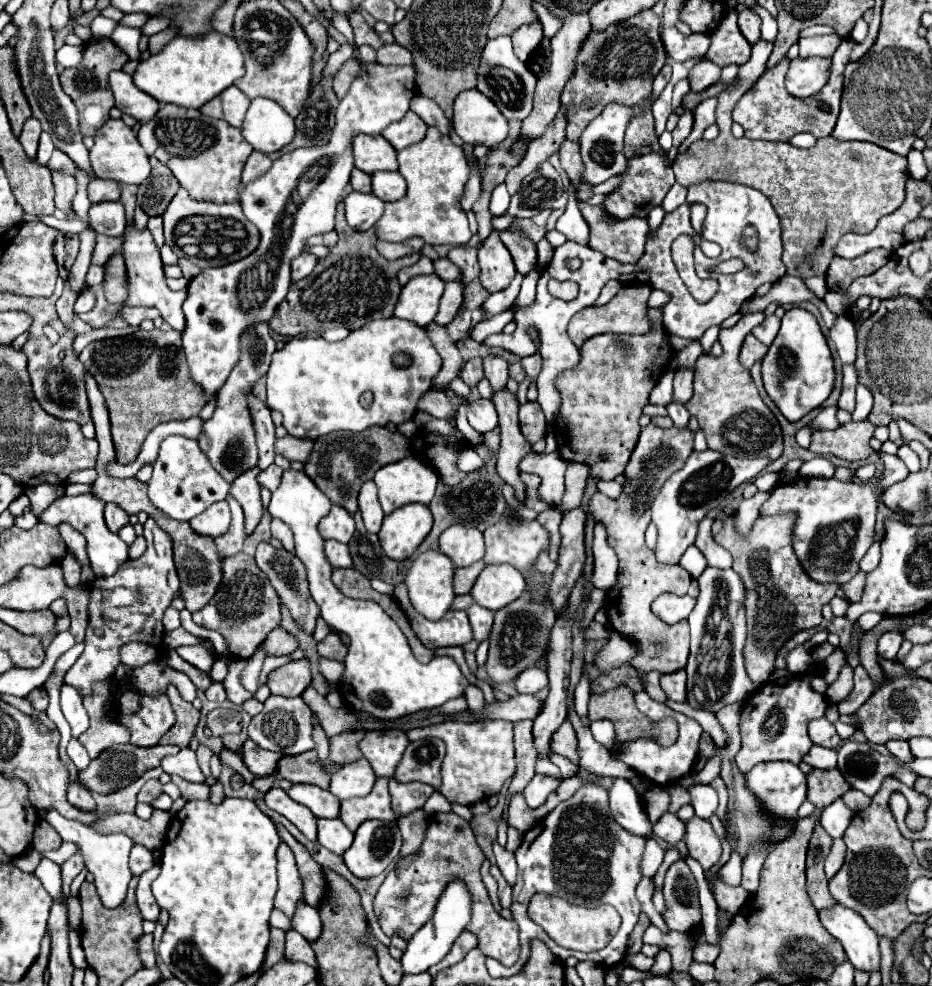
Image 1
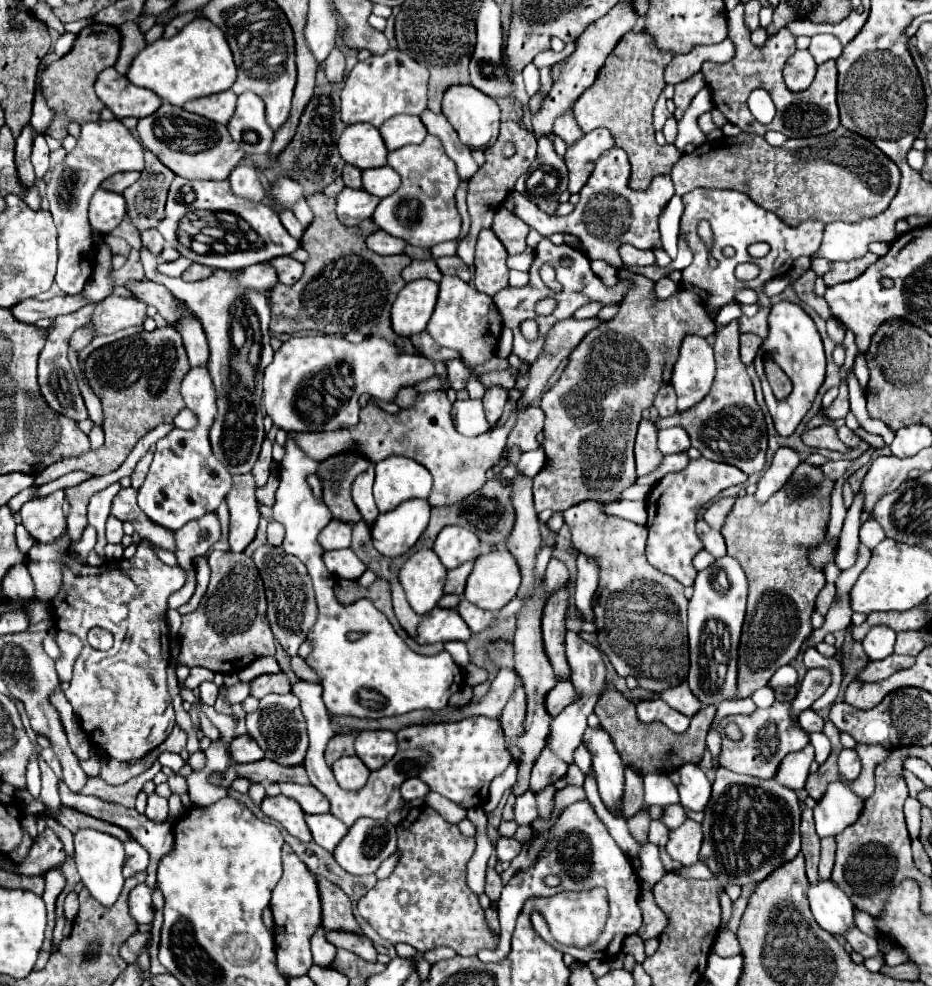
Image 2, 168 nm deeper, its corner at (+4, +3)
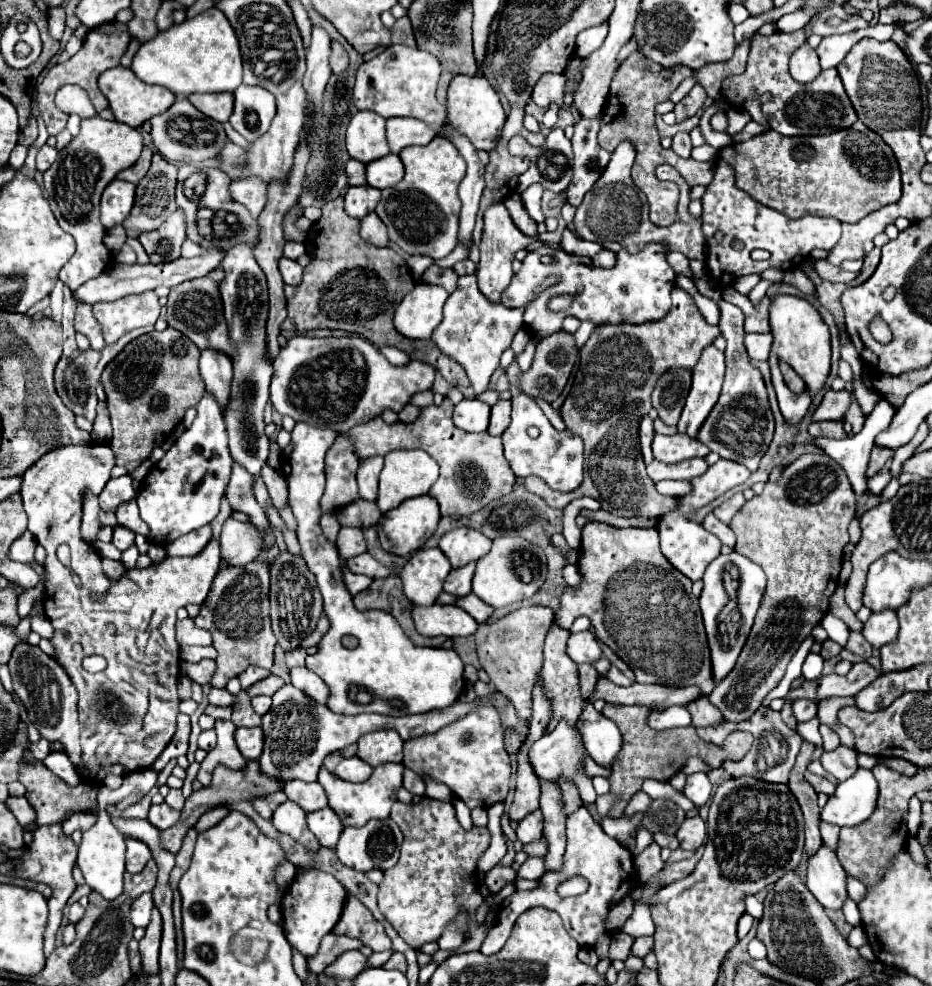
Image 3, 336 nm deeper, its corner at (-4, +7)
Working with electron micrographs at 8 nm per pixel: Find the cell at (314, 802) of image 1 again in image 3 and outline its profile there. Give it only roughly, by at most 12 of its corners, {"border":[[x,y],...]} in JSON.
{"border":[[288,781],[282,789],[306,813],[328,805],[318,781]]}

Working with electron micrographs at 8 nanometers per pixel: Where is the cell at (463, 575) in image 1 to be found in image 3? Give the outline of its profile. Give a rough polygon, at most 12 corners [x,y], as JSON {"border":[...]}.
{"border":[[476,563],[452,569],[444,591],[456,597],[472,593]]}

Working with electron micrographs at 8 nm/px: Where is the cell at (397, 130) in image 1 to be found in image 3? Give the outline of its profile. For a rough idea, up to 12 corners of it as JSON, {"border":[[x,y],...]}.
{"border":[[386,121],[390,151],[428,145],[436,131],[424,121]]}

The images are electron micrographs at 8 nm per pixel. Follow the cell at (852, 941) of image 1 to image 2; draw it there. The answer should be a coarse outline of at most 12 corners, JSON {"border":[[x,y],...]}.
{"border":[[834,881],[810,883],[812,915],[828,933],[854,925],[854,905]]}

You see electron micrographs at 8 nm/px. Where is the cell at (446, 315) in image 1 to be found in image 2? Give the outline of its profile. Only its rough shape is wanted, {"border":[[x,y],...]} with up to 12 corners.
{"border":[[442,277],[426,331],[456,349],[470,369],[466,391],[482,399],[474,375],[496,355],[502,315],[492,297]]}

